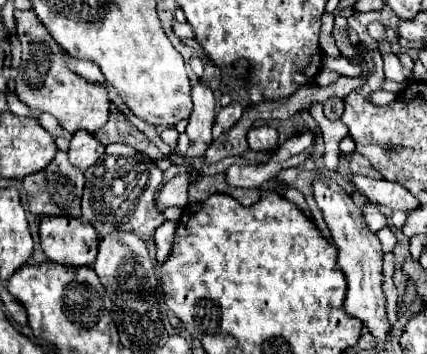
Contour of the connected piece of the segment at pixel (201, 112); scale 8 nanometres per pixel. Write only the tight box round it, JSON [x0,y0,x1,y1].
[186,82,214,158]

